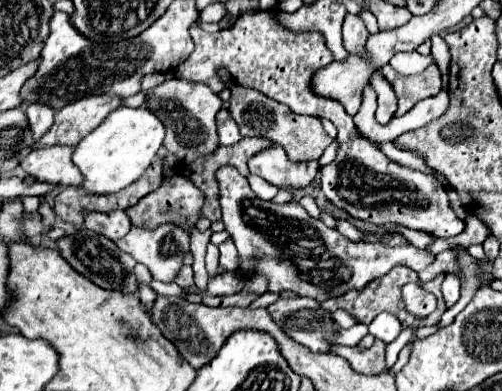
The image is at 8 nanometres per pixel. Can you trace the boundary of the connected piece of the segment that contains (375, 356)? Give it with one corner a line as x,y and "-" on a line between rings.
375,341
373,347
365,350
358,347
333,345
330,352
345,357
357,373
379,375
381,371
385,371
385,343
381,341

